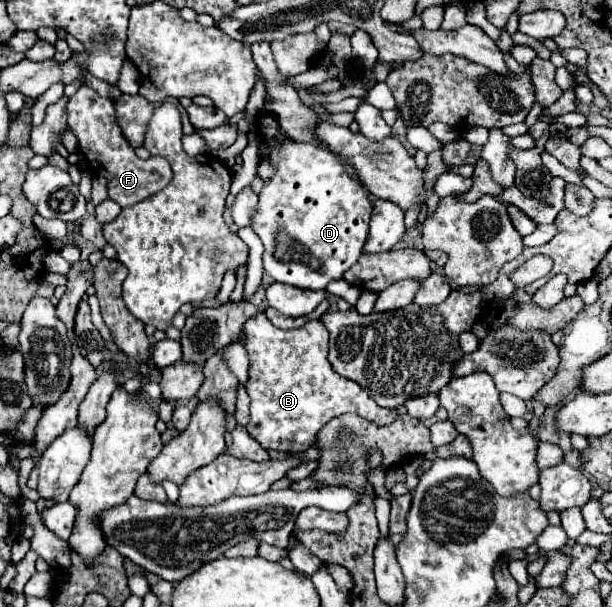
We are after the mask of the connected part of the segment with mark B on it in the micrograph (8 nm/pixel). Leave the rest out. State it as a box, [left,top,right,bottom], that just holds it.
[242,314,398,452]

